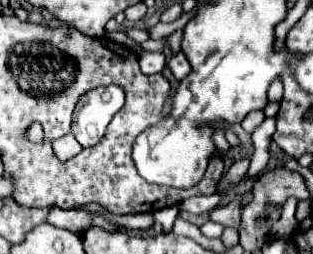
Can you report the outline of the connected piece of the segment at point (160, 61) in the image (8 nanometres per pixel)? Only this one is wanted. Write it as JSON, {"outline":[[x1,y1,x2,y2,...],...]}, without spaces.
{"outline":[[141,51,139,63,141,63,141,71,145,75,155,75,165,69,165,55,159,51]]}

